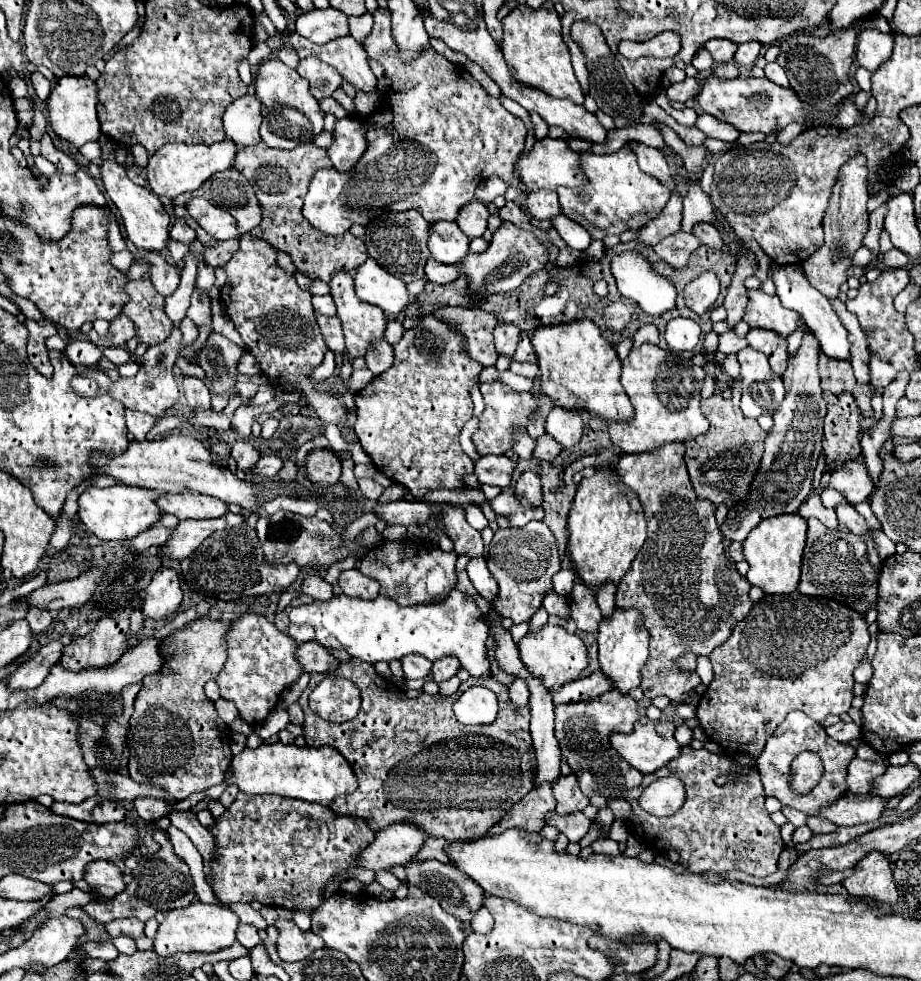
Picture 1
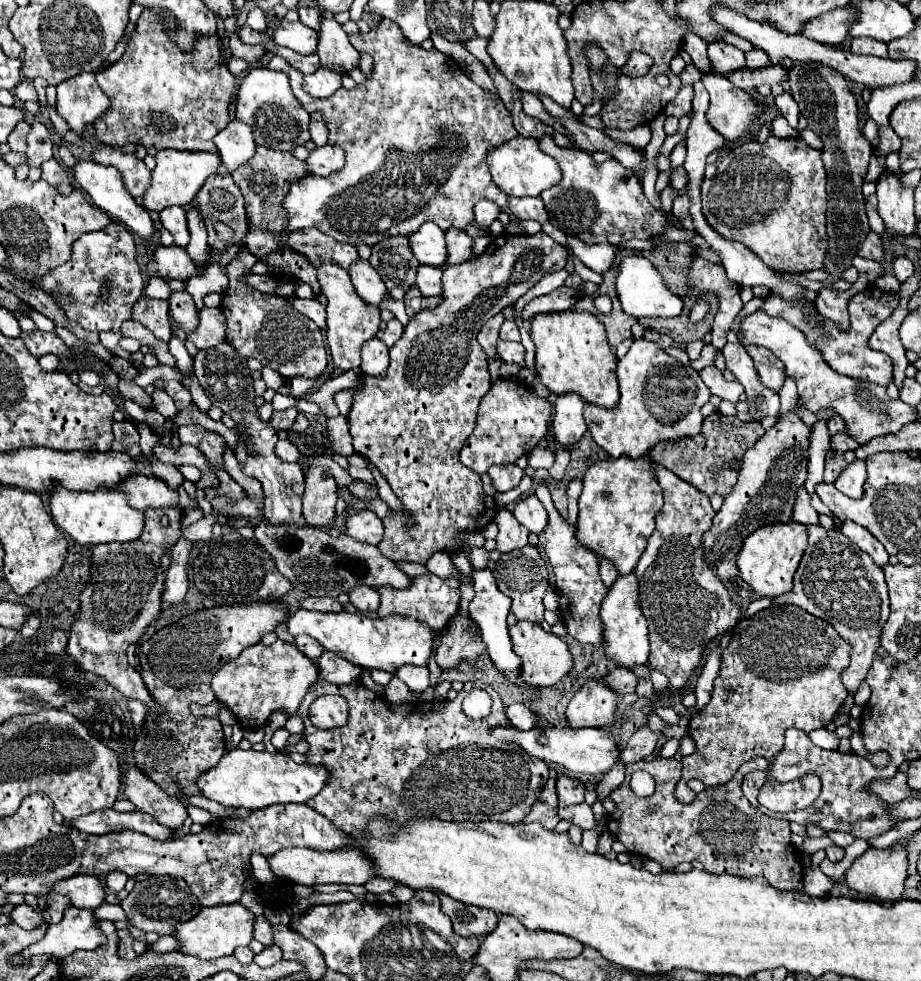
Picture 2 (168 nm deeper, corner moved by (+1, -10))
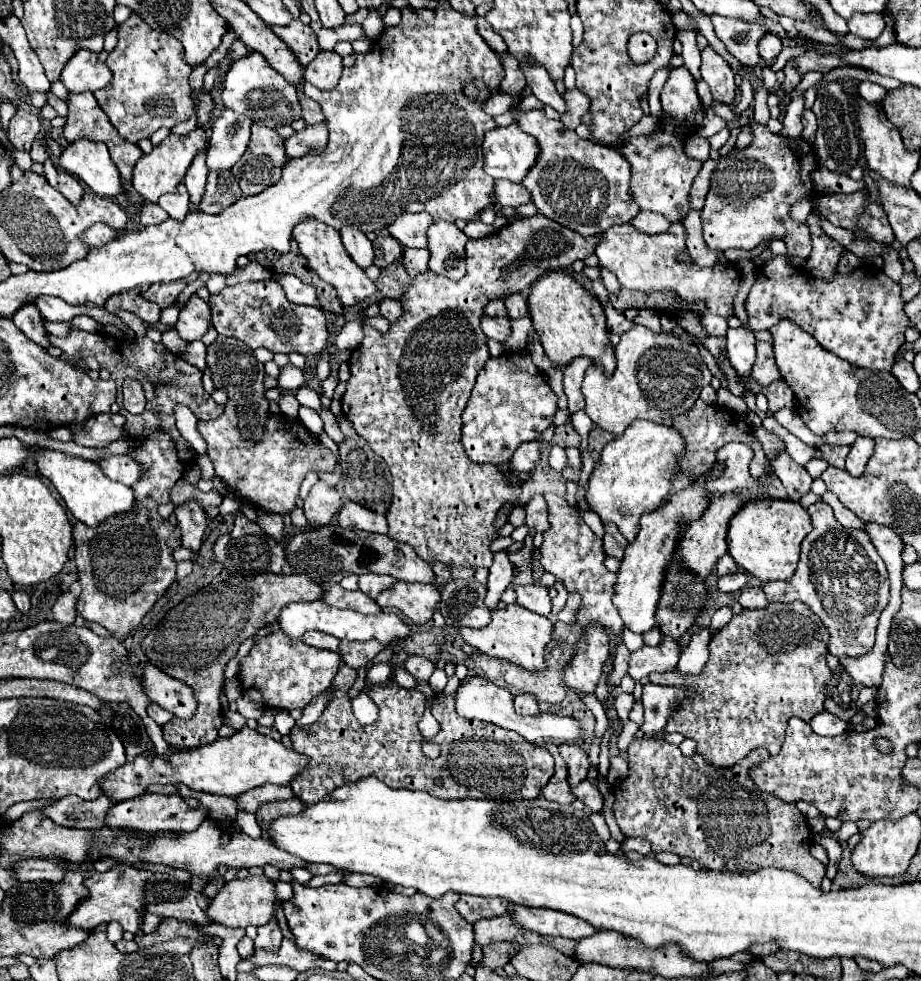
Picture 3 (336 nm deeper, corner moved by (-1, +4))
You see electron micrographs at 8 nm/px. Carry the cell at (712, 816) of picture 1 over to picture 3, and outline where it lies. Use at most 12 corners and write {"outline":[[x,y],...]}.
{"outline":[[633,739],[613,787],[625,837],[707,869],[825,865],[795,805]]}

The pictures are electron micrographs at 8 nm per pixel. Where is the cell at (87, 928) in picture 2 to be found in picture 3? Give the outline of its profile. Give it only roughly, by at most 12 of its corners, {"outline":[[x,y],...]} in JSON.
{"outline":[[119,865],[85,879],[89,895],[63,925],[111,921],[139,931],[143,883],[153,873]]}

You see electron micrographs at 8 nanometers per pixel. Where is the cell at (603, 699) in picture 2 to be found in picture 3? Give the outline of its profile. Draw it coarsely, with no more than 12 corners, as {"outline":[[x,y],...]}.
{"outline":[[585,627],[565,683],[593,693],[609,659],[609,633]]}

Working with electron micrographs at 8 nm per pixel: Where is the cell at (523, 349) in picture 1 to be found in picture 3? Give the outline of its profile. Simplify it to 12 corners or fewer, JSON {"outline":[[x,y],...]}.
{"outline":[[509,317],[481,319],[487,337],[503,343],[511,335]]}

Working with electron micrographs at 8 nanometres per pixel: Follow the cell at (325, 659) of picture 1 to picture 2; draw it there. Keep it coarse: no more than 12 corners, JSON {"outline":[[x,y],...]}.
{"outline":[[325,651],[319,677],[337,685],[357,681],[355,663]]}

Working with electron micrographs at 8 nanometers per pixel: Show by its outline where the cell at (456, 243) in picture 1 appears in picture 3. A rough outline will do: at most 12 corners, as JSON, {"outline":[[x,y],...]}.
{"outline":[[403,213],[387,231],[403,247],[427,247],[429,213]]}

